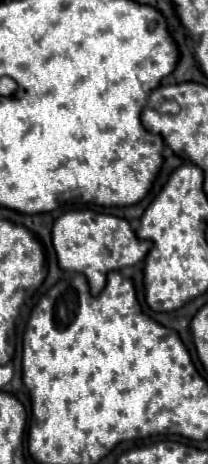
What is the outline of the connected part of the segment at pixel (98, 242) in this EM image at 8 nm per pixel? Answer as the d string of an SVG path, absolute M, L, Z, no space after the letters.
M70 210L62 214L52 226L52 244L60 268L84 274L92 296L102 292L108 272L140 262L150 250L150 242L138 240L126 220L110 214L98 214L94 210Z

